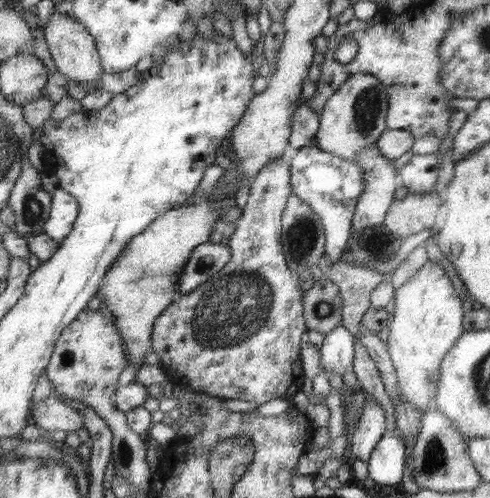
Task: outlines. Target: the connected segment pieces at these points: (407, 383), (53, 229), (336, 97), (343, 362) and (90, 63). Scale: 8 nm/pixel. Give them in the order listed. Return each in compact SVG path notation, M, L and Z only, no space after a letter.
M432 261L418 270L406 284L394 290L394 296L395 311L388 322L390 334L386 340L388 355L399 377L402 394L414 408L424 413L433 407L442 363L465 331L462 326L462 300L444 276L442 266Z
M58 187L51 193L51 206L44 233L59 244L74 231L79 217L79 201L68 191Z
M366 72L350 75L348 82L335 91L319 113L320 126L315 136L316 145L344 160L354 161L360 151L376 144L380 135L388 129L386 110L388 110L386 85L378 77Z
M344 325L336 327L325 335L322 348L320 348L319 364L327 375L338 373L344 376L346 371L353 369L355 356L354 336Z
M54 12L48 18L43 30L48 52L52 55L60 74L70 81L86 85L88 92L98 90L98 81L100 81L100 75L104 74L104 68L99 58L98 45L88 29L75 18L71 18L69 14Z

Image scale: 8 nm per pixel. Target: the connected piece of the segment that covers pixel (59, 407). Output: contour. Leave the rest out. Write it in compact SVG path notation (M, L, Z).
M53 395L32 405L32 420L34 425L45 428L49 432L63 430L68 434L86 428L80 412Z

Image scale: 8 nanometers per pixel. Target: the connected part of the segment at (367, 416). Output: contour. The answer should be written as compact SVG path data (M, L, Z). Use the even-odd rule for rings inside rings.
M365 393L365 401L358 419L358 426L352 425L347 434L352 459L367 461L378 441L387 433L389 431L386 429L384 408L380 406L380 402L374 396Z

